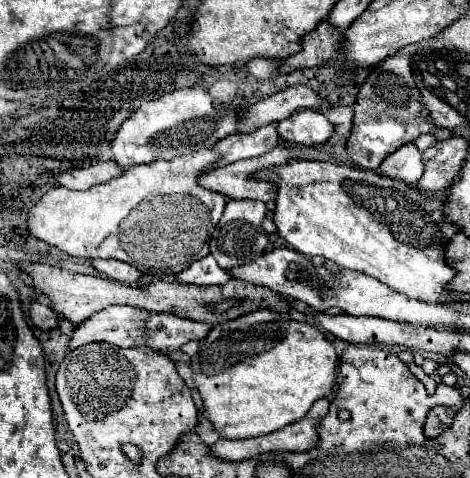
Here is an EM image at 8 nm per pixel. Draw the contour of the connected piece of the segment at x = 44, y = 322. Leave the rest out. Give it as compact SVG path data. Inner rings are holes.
M30 303L30 321L34 327L42 331L50 331L56 327L56 313L40 303Z

